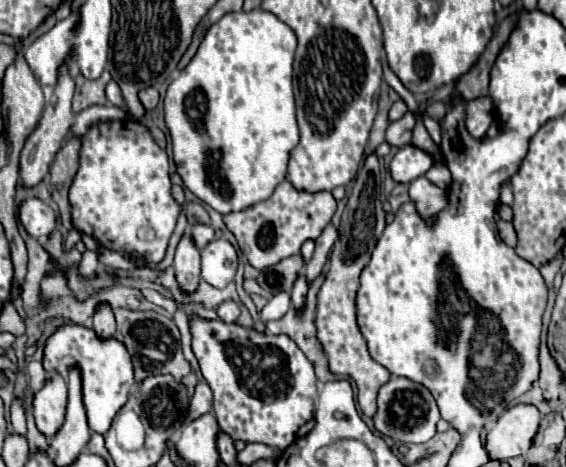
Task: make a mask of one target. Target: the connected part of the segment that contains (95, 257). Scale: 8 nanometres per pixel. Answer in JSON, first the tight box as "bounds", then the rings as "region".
{"bounds":[80,249,100,277],"region":[[[96,249],[96,251],[84,251],[84,257],[82,257],[82,261],[80,261],[80,271],[82,271],[82,275],[84,275],[84,277],[92,275],[92,273],[98,269],[98,265],[100,265],[100,253],[98,253],[98,249]]]}

